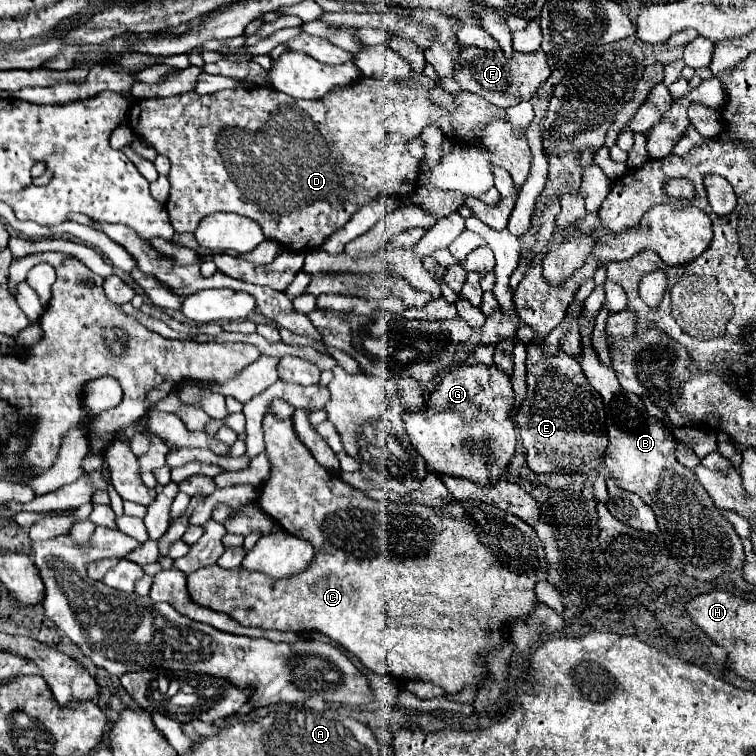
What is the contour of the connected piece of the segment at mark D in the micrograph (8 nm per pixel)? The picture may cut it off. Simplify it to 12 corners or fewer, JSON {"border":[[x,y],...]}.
{"border":[[422,74],[298,100],[268,86],[136,100],[176,232],[210,214],[320,248],[414,188],[406,142],[506,110]]}

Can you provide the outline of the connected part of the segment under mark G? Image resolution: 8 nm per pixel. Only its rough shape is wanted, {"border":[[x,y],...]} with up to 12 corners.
{"border":[[496,364],[436,376],[404,416],[430,472],[490,486],[514,456]]}

